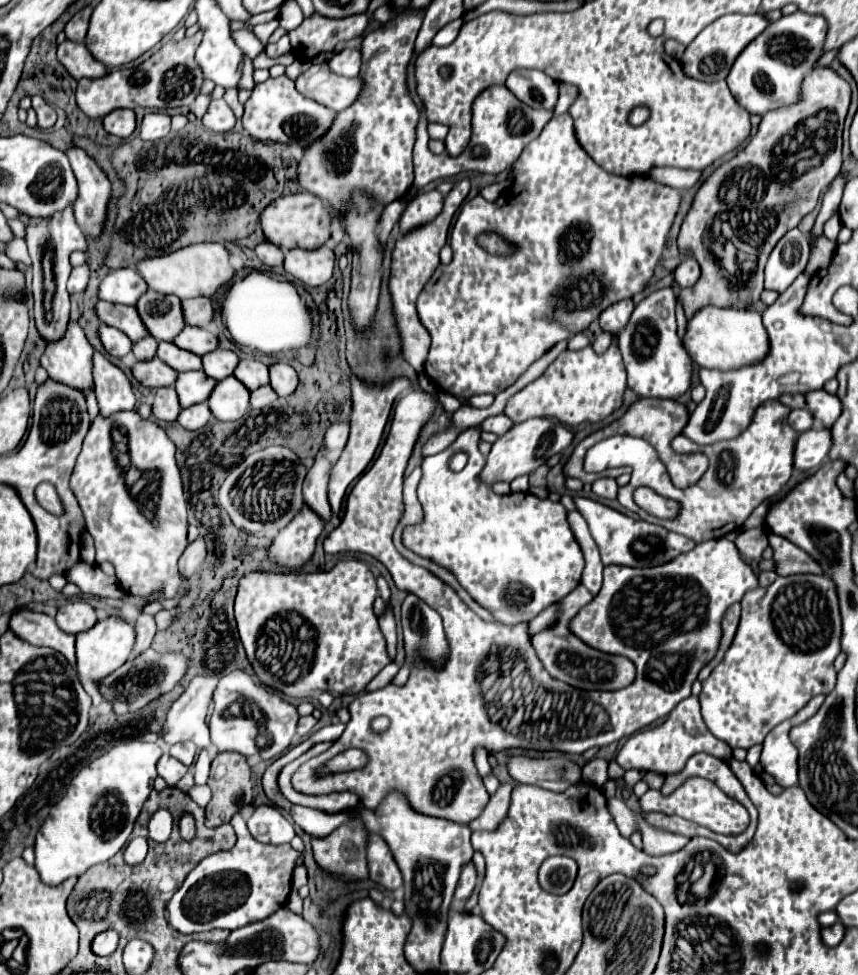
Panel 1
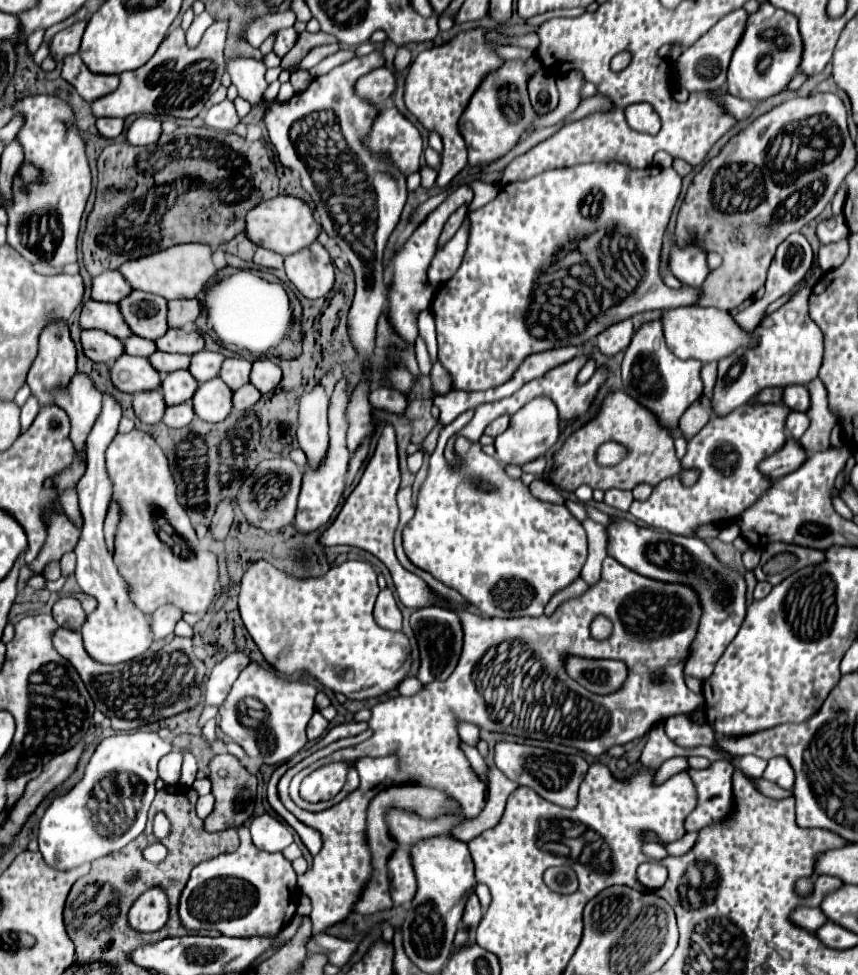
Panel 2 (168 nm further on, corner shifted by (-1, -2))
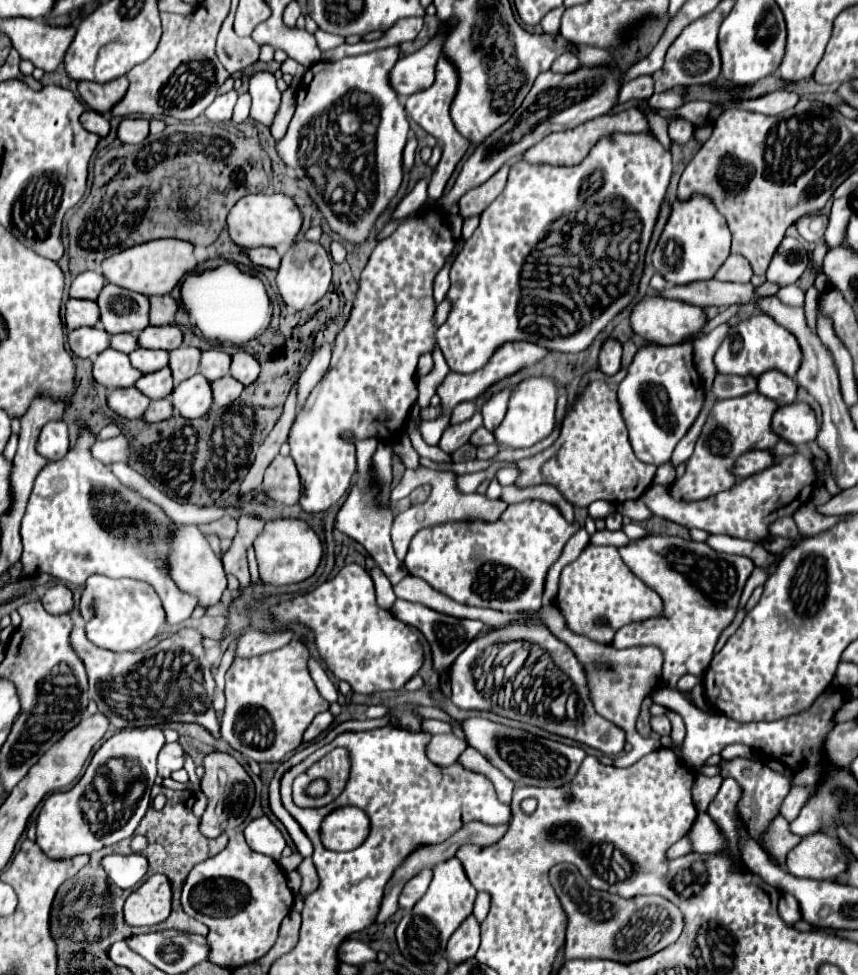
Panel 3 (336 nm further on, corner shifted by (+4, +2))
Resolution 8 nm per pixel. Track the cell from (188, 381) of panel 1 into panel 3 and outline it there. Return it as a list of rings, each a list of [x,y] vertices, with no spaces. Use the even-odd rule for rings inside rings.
[[[159,369],[155,373],[147,373],[137,381],[137,389],[145,393],[149,399],[163,399],[173,393],[173,375],[171,369]]]

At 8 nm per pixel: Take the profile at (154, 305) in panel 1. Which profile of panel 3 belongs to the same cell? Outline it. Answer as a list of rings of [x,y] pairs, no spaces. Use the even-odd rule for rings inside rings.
[[[107,283],[97,297],[101,309],[101,323],[107,333],[137,335],[149,325],[149,297],[129,291],[125,287]]]

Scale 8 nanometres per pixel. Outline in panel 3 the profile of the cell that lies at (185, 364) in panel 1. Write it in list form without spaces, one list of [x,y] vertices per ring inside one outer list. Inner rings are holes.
[[[135,349],[131,355],[131,365],[141,369],[143,373],[153,373],[163,367],[169,367],[169,353],[167,351],[153,351],[153,349]]]

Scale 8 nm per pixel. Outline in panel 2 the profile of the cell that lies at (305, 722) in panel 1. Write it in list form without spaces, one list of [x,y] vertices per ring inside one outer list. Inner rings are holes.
[[[316,711],[308,723],[308,739],[314,741],[314,739],[320,739],[324,735],[324,731],[328,729],[328,721]]]

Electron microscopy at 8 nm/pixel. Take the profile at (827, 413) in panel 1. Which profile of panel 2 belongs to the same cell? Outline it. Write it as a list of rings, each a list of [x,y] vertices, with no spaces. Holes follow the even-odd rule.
[[[788,385],[782,393],[782,403],[792,411],[808,411],[810,395],[804,385]]]

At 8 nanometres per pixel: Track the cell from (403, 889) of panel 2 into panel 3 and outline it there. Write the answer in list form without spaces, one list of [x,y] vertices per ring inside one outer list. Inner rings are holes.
[[[421,869],[411,881],[405,883],[405,887],[399,895],[399,909],[403,909],[403,911],[413,909],[413,905],[421,899],[421,895],[425,895],[425,889],[429,887],[429,877],[431,877],[431,871]]]

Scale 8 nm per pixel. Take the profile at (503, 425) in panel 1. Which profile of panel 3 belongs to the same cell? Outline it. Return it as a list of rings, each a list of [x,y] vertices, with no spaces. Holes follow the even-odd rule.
[[[505,389],[501,393],[495,393],[483,405],[483,421],[485,421],[487,431],[495,431],[501,425],[505,413],[507,413],[507,401],[509,401],[509,389]]]

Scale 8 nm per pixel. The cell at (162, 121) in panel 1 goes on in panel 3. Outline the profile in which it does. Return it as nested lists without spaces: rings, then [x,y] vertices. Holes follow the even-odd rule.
[[[125,117],[117,129],[121,143],[141,143],[149,135],[149,119]]]

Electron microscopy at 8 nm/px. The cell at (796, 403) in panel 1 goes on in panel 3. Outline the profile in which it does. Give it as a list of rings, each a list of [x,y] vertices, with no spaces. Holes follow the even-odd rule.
[[[719,375],[713,383],[713,393],[717,393],[719,399],[729,397],[743,397],[747,393],[757,391],[757,379],[755,377],[733,377],[733,375]]]

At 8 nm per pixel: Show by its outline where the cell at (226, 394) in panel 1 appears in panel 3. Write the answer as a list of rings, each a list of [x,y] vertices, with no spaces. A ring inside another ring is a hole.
[[[193,375],[191,379],[179,383],[173,389],[173,407],[187,419],[195,419],[195,417],[203,417],[209,413],[211,405],[213,405],[213,391],[211,391],[211,383],[201,375]]]

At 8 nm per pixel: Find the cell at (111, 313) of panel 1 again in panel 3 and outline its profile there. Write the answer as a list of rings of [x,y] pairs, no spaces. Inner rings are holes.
[[[69,299],[67,301],[67,313],[65,313],[65,323],[67,329],[77,329],[77,327],[93,327],[99,325],[101,321],[101,313],[99,313],[99,305],[95,301],[87,301],[87,299]]]

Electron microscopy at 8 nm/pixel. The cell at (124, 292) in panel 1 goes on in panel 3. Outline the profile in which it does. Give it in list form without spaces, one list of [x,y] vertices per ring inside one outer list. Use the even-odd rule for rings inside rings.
[[[85,271],[73,279],[69,295],[75,299],[97,299],[101,289],[105,287],[105,283],[107,283],[107,279],[101,273]]]

